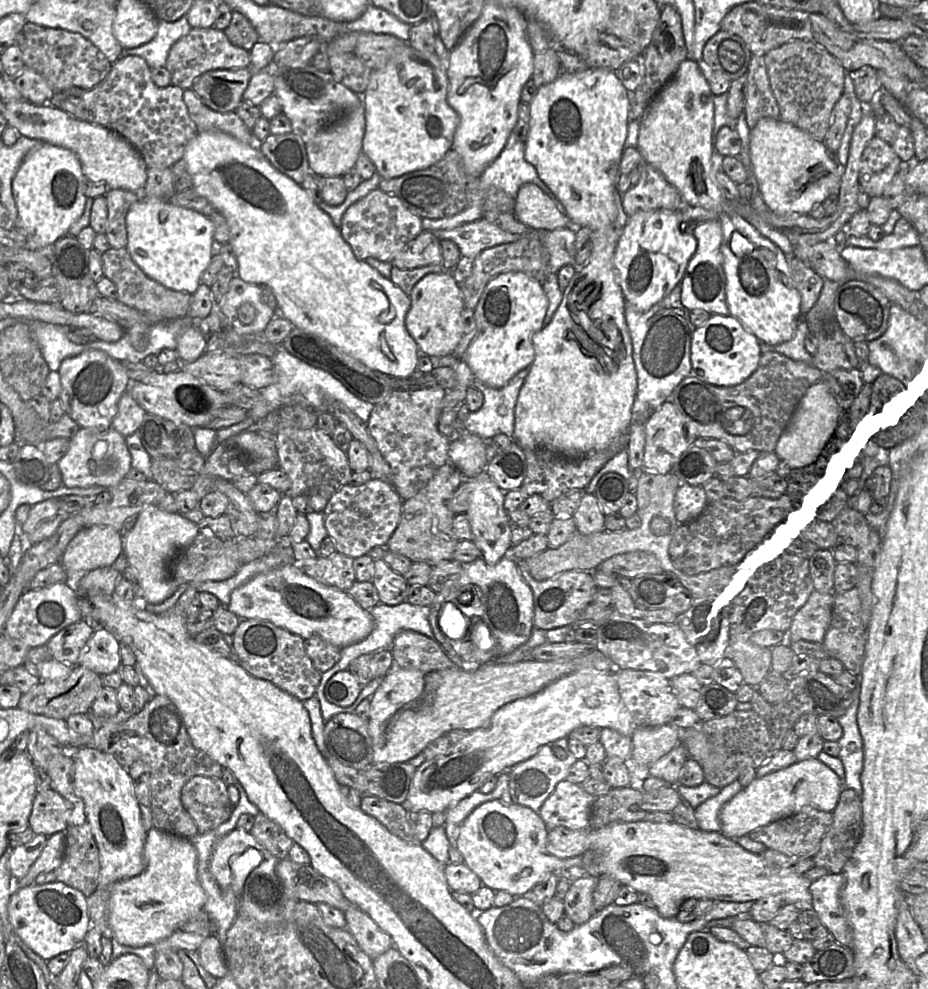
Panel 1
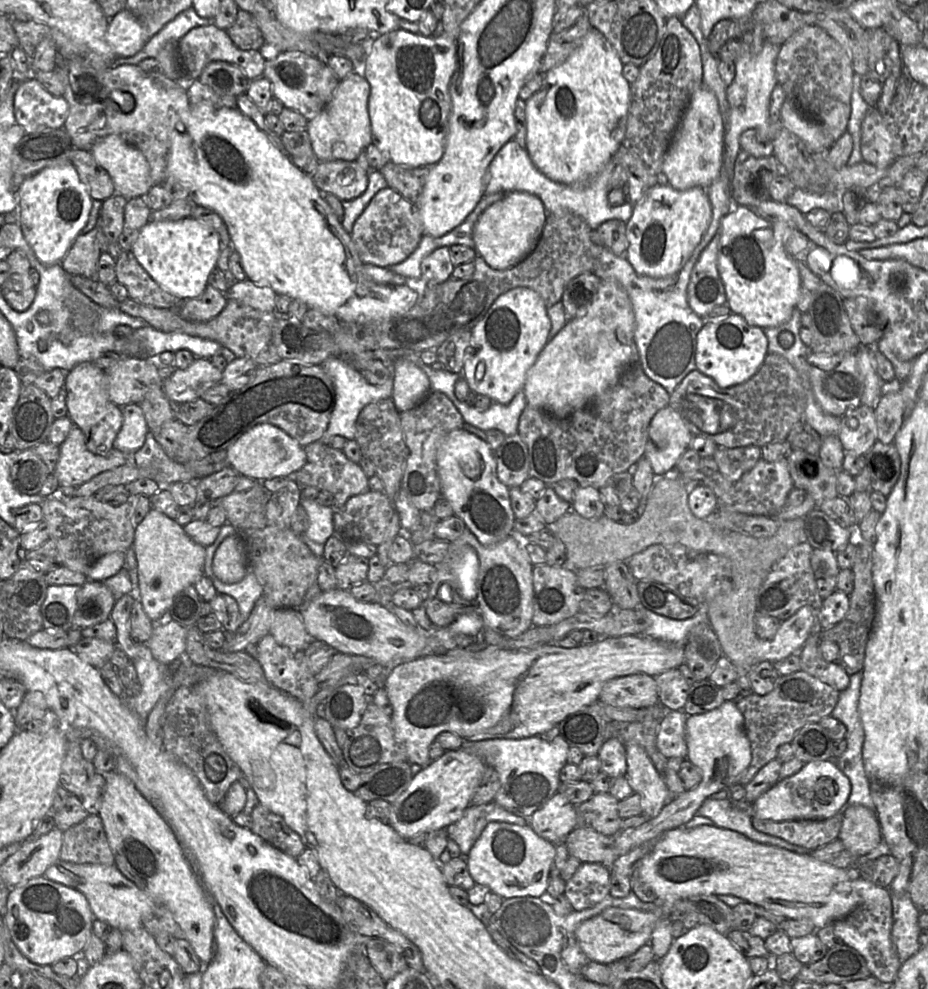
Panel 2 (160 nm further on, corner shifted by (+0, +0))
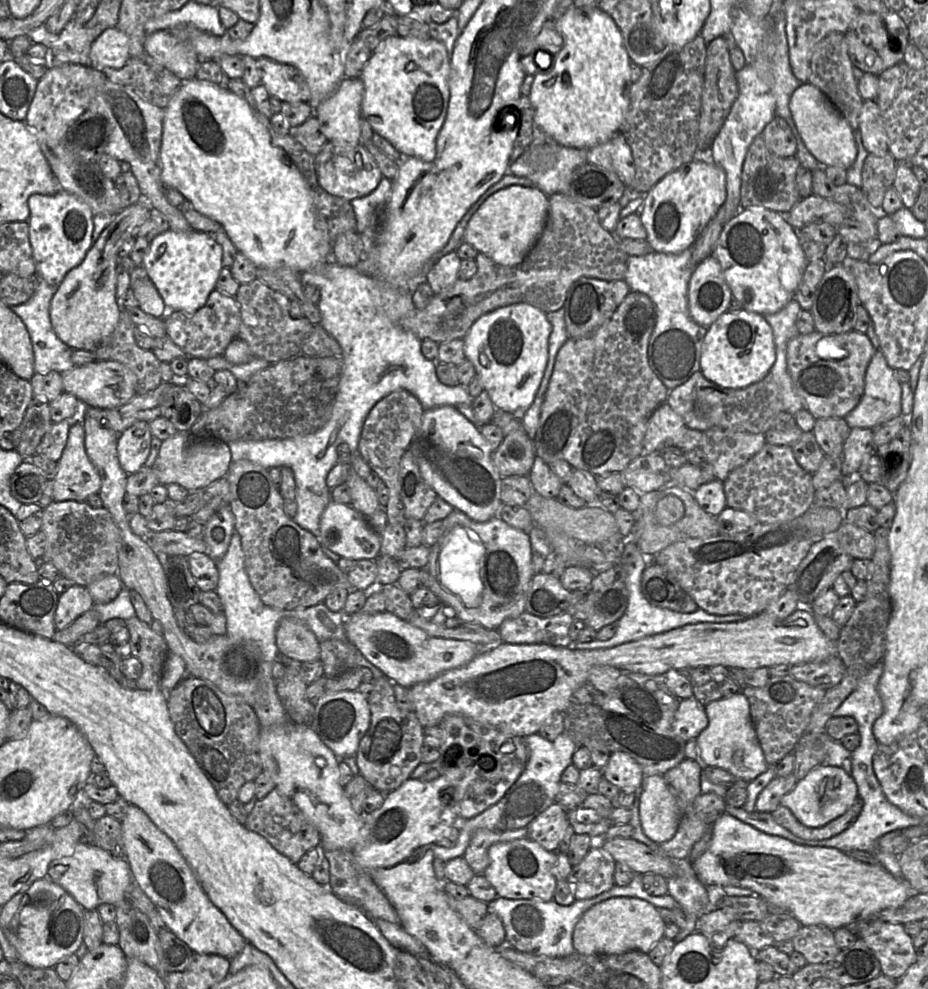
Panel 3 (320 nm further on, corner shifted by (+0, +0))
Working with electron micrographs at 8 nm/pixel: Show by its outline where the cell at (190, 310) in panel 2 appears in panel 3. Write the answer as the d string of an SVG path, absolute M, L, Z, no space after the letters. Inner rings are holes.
M213 290L205 305L192 314L173 312L163 319L166 335L189 357L207 360L224 355L226 348L236 338L241 325L240 305L235 297Z

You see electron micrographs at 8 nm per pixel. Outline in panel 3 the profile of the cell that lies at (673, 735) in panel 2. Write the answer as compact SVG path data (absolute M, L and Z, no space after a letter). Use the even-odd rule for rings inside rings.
M694 696L680 700L672 724L673 731L685 742L696 739L707 727L708 717L705 706Z

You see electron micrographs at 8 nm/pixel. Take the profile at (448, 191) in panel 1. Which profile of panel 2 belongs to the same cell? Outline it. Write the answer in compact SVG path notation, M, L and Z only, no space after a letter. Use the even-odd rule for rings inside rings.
M388 162L379 172L390 189L415 206L424 187L428 168L430 167L403 167Z

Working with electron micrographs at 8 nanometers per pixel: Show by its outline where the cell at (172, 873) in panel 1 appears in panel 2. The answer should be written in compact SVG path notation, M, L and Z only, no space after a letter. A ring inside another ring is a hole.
M58 860L44 872L44 877L82 893L92 910L94 919L110 924L121 931L143 926L143 918L158 904L134 882L126 878L115 864L74 864Z

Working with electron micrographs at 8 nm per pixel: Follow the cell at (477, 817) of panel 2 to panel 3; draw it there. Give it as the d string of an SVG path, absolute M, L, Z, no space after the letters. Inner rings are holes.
M527 827L504 832L480 829L472 836L463 858L471 867L475 875L483 875L485 869L489 865L488 850L493 844L498 842L511 842L525 838L528 838Z

